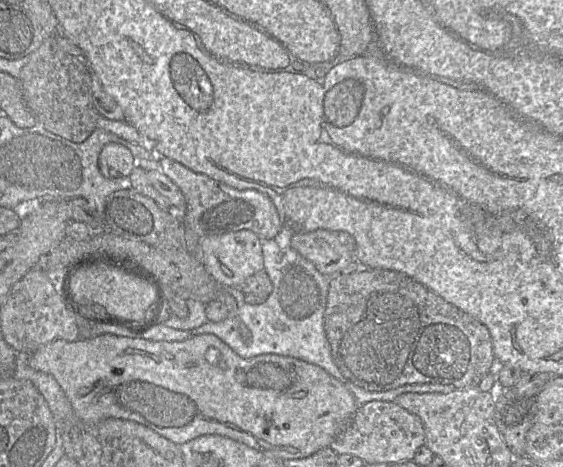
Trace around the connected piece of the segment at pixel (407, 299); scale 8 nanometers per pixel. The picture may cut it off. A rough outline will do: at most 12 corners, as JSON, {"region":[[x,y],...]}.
{"region":[[407,275],[329,277],[324,329],[352,384],[474,388],[487,327]]}

